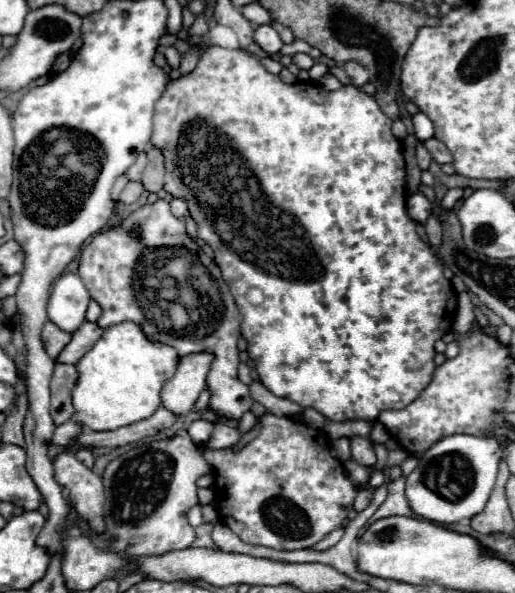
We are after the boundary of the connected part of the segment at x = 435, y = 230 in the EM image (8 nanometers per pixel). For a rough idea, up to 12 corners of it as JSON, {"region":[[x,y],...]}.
{"region":[[435,216],[427,220],[425,232],[431,246],[441,246],[441,224]]}

